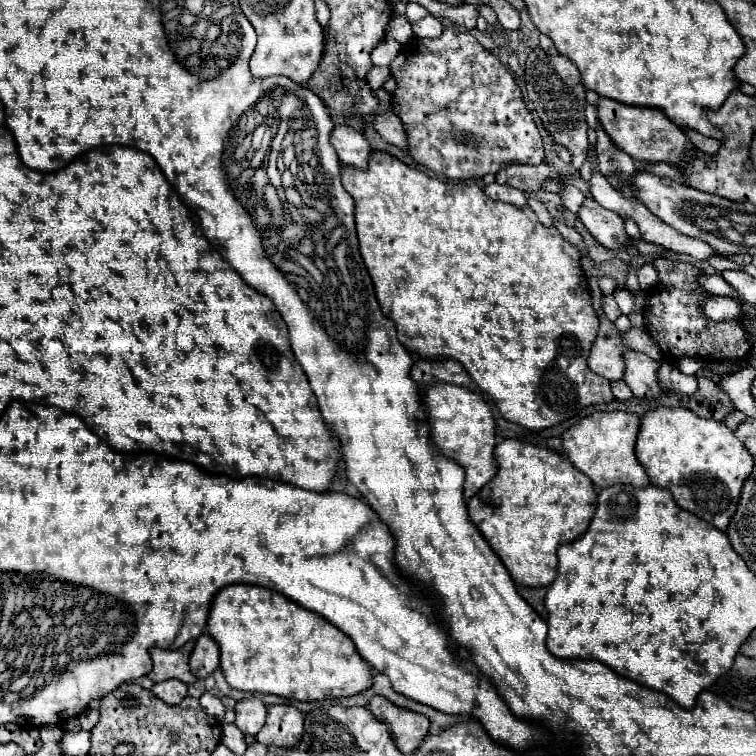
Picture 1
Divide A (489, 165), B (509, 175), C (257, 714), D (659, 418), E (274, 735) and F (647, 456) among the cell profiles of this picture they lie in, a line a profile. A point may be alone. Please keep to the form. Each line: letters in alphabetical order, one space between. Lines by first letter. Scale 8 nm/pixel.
A
B
C
D F
E

